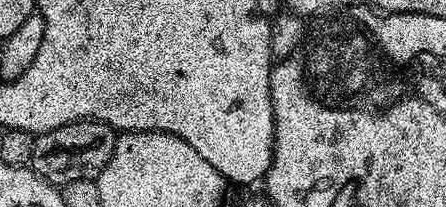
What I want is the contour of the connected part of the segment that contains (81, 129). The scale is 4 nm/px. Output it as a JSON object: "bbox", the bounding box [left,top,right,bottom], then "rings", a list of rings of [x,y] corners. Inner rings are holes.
{"bbox":[28,122,117,188],"rings":[[[103,122],[64,124],[64,128],[44,132],[33,139],[28,166],[45,182],[53,182],[59,188],[72,180],[97,179],[99,172],[108,164],[108,160],[112,160],[117,139],[116,131]]]}

